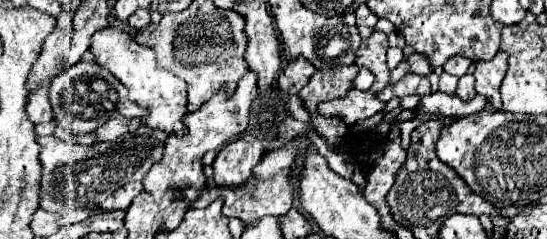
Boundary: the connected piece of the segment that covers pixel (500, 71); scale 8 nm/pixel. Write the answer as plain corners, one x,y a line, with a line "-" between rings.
498,51
496,57
490,61
476,63
476,71
474,71
476,93
484,95
494,109
502,109
500,83
506,75
506,69
508,69
508,55
504,51

